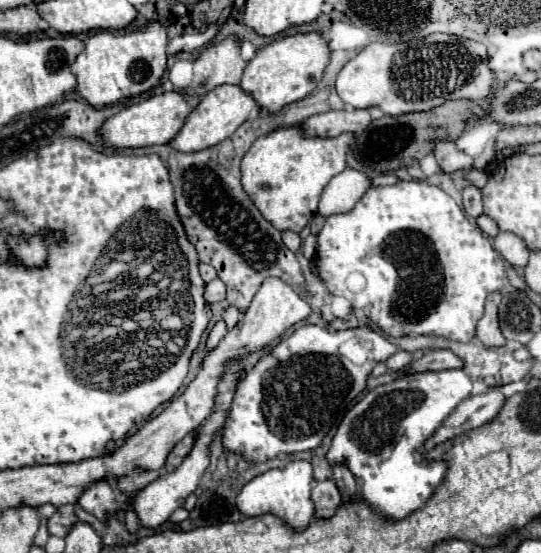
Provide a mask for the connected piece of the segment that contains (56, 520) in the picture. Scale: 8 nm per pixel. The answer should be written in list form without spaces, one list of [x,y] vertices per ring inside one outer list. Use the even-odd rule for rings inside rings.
[[[54,513],[50,519],[48,519],[48,531],[50,535],[56,535],[56,537],[66,537],[70,527],[76,523],[76,517],[70,515],[70,517],[64,517],[60,513]]]

